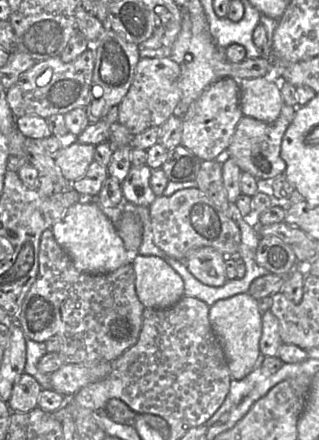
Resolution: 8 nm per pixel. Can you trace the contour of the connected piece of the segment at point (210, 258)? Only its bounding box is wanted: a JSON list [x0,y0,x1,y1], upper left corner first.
[184,247,227,287]

